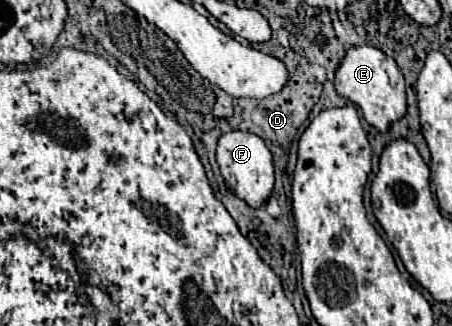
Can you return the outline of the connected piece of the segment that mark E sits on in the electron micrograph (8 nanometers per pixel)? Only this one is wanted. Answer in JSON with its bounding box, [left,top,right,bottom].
[334,45,408,133]

